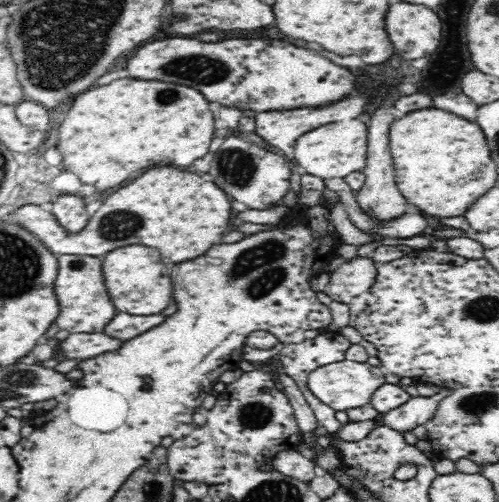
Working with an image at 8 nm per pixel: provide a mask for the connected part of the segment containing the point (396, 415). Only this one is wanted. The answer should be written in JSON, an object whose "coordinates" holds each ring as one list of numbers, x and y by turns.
{"coordinates":[[440,388,437,395,431,397,415,396,402,406,382,414,379,418,382,424,396,428,399,432,413,430,419,424,427,423,437,412,442,400,451,395,453,390]]}

